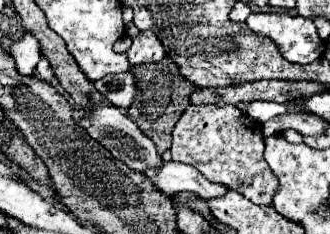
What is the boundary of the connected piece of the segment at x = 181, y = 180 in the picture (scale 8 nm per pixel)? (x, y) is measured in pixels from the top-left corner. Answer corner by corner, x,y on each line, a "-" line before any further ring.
163,163
159,171
145,171
145,175
153,181
153,185
163,191
165,195
177,195
179,191
191,191
197,193
203,199
213,199
219,195
225,195
225,191
231,191
229,187
223,187
221,183
211,183
199,175
195,167
189,167
185,163

